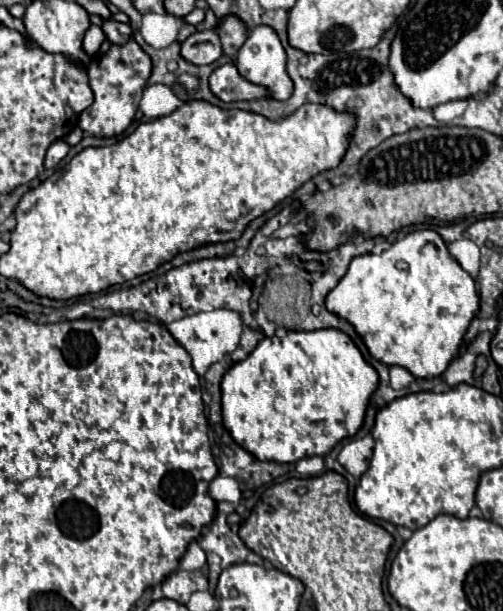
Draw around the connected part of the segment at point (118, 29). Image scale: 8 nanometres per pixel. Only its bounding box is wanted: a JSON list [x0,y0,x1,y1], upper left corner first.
[102,19,132,45]

